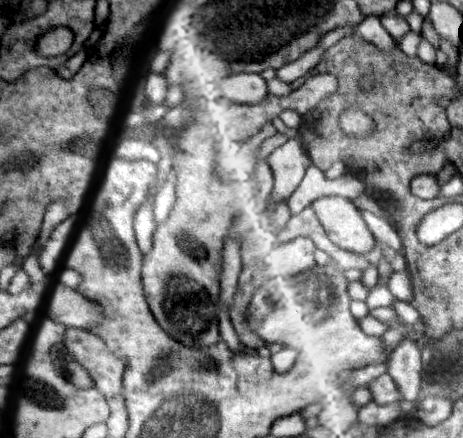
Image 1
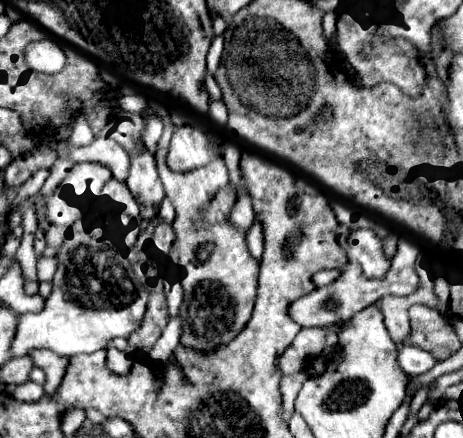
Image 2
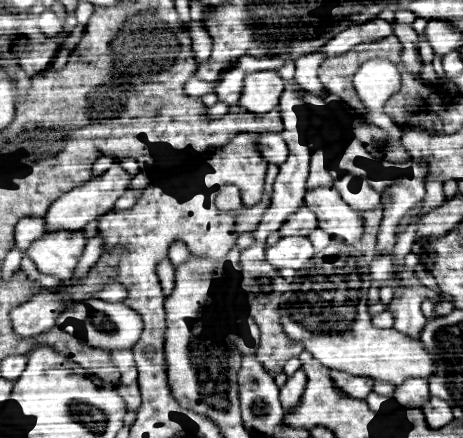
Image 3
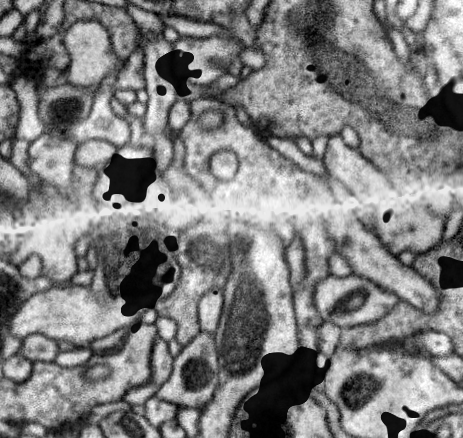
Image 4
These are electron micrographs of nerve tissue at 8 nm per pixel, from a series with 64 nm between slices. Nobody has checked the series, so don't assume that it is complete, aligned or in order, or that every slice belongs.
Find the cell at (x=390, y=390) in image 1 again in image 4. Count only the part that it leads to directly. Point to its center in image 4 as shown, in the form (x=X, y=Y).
(x=37, y=348)

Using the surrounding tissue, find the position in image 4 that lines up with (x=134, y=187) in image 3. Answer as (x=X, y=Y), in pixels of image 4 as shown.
(x=317, y=163)

